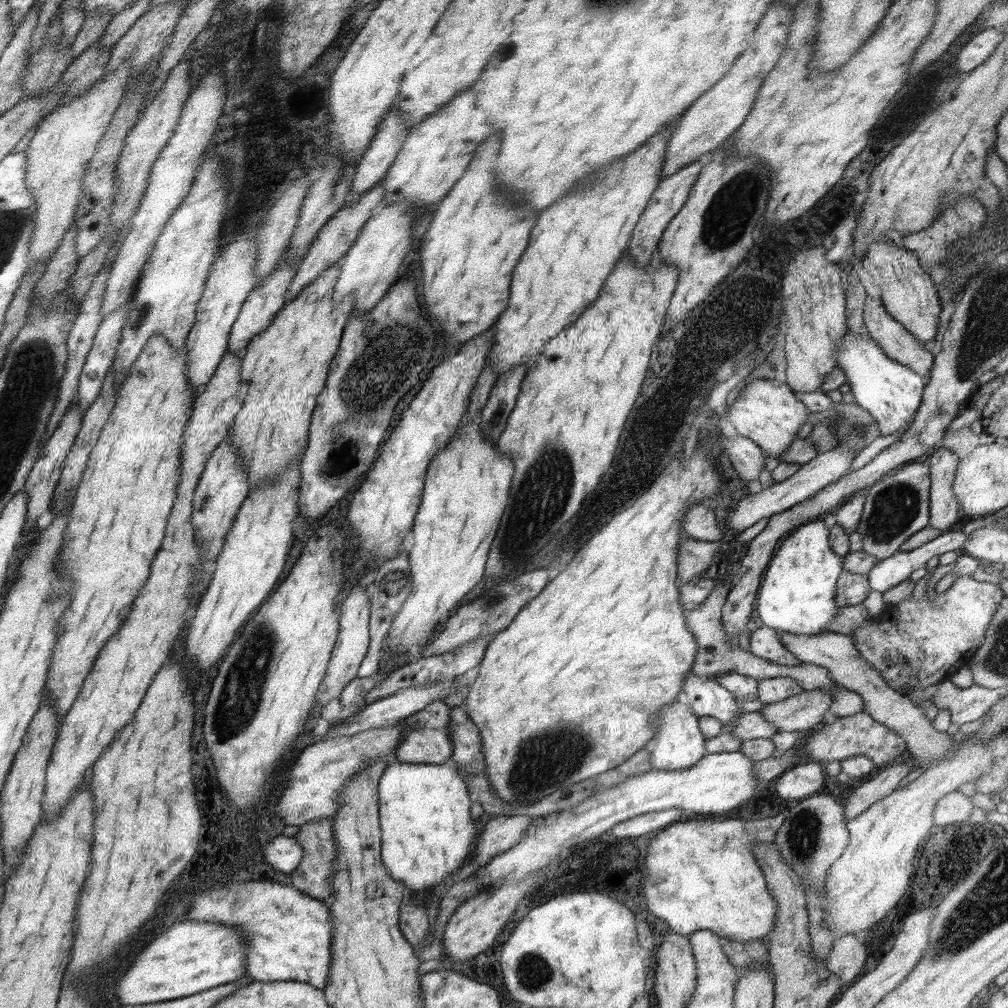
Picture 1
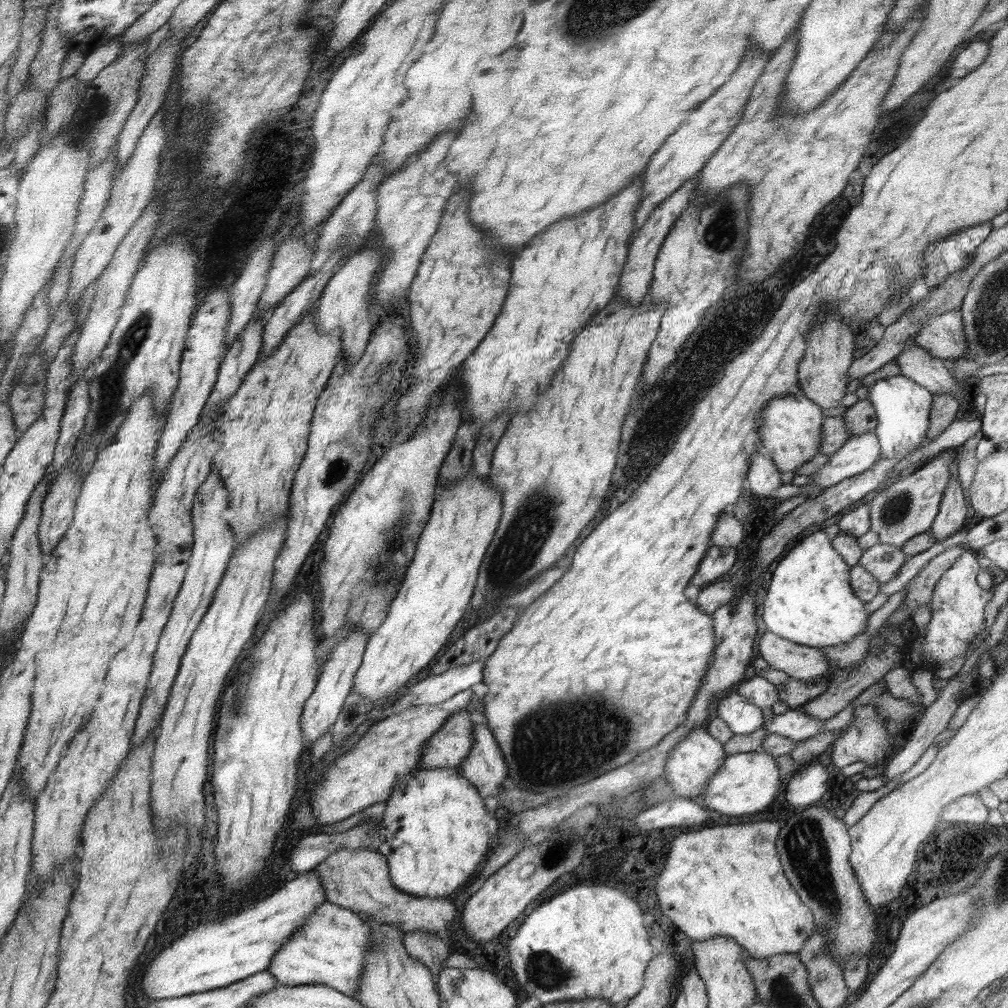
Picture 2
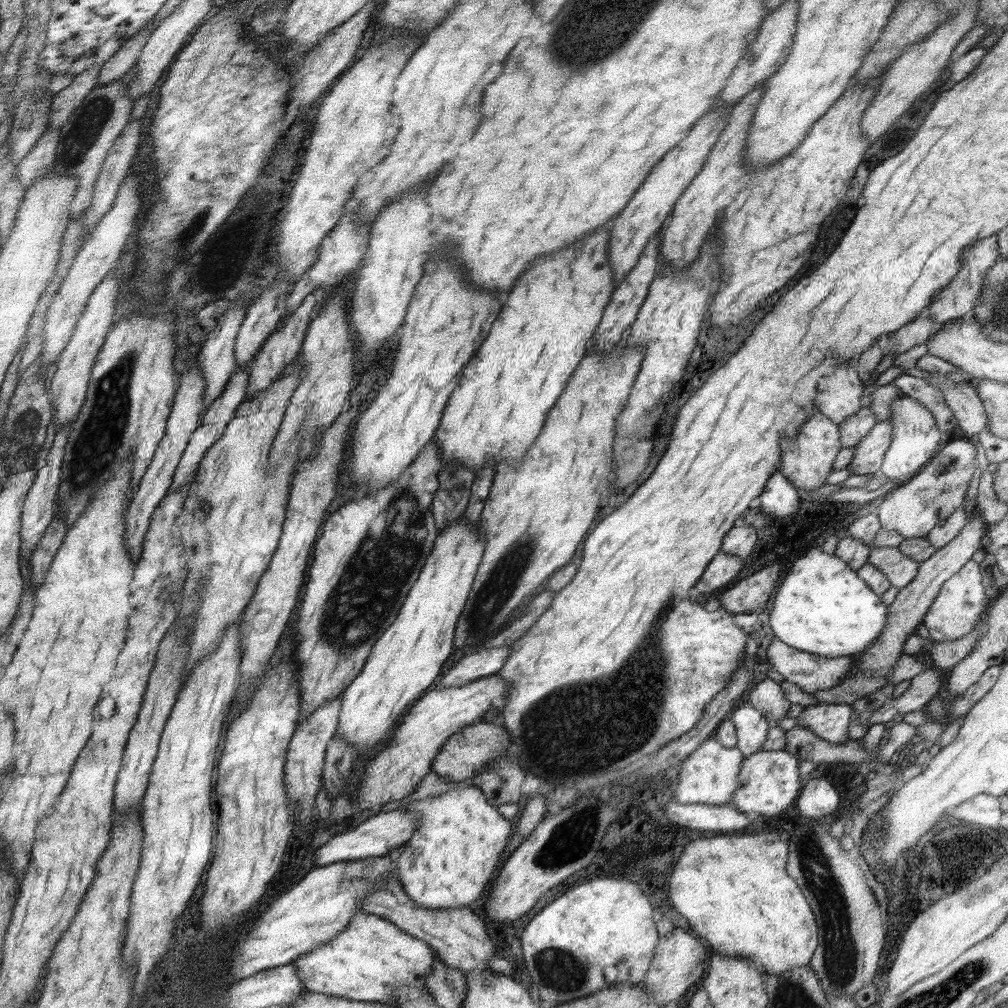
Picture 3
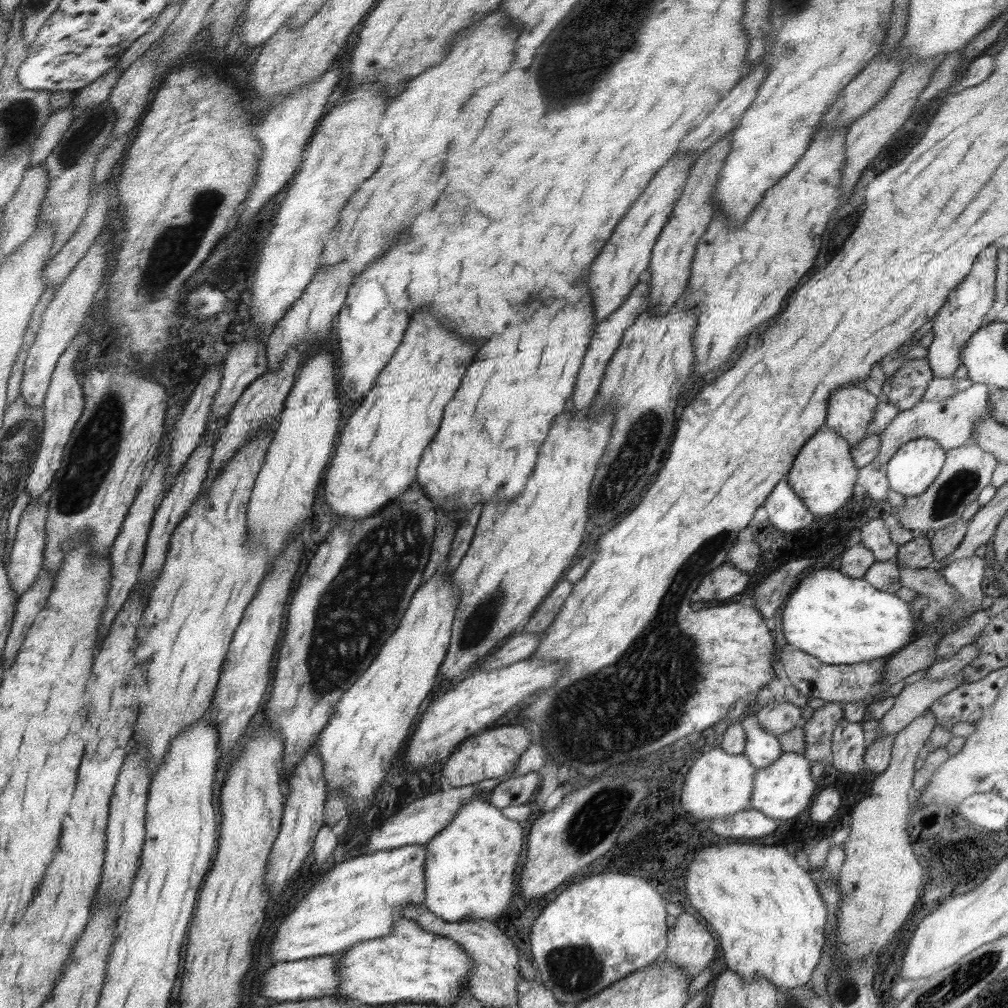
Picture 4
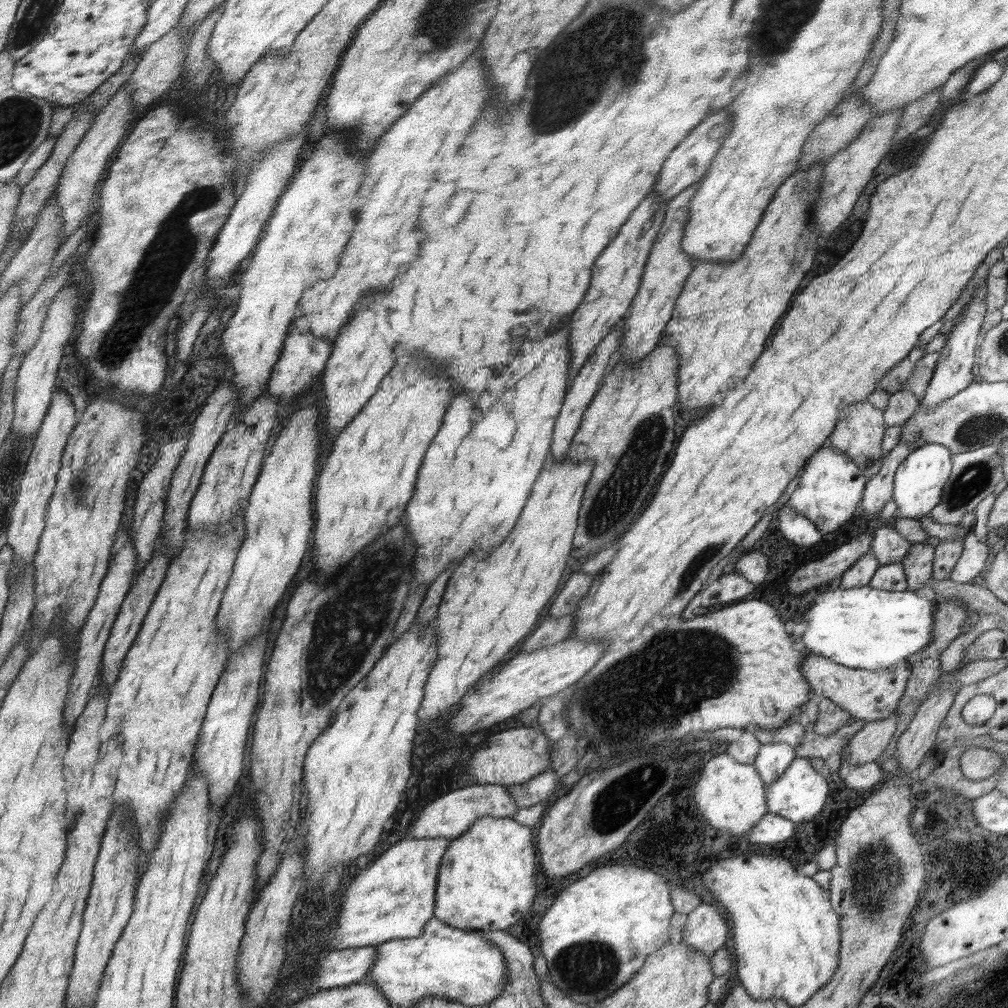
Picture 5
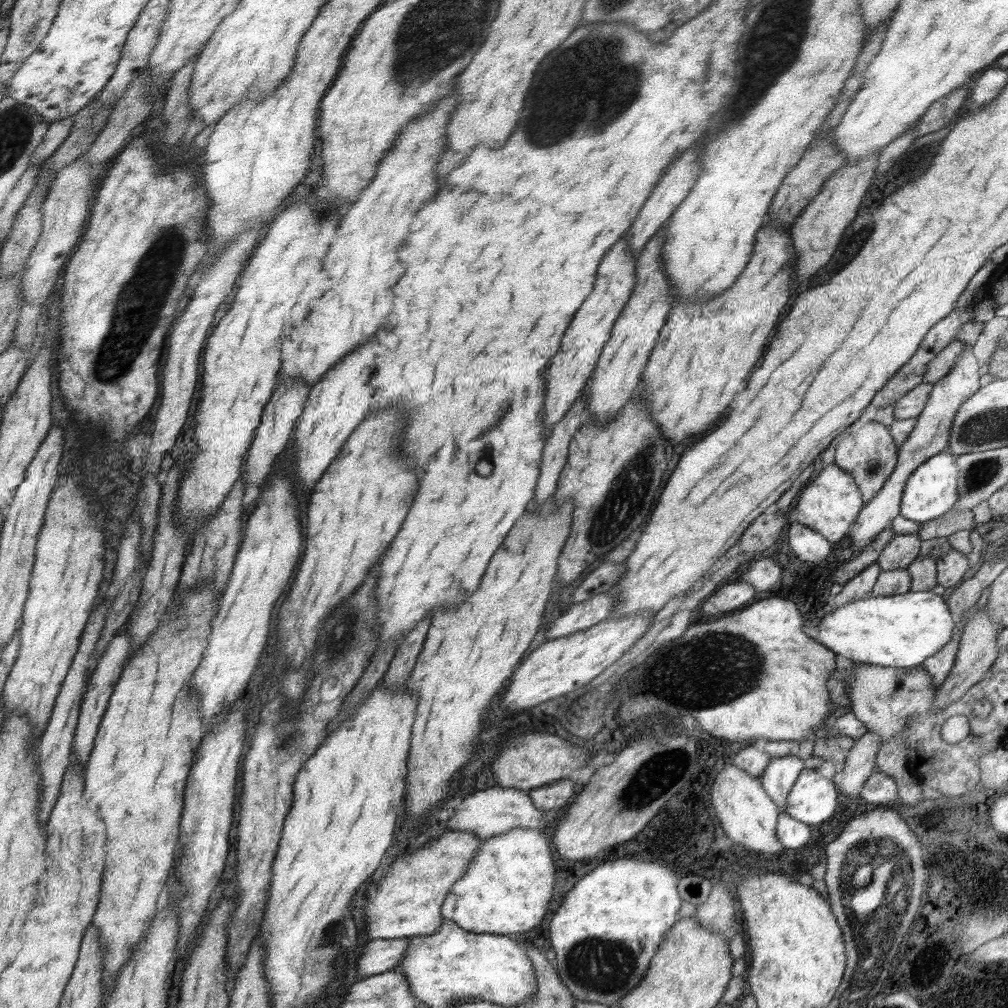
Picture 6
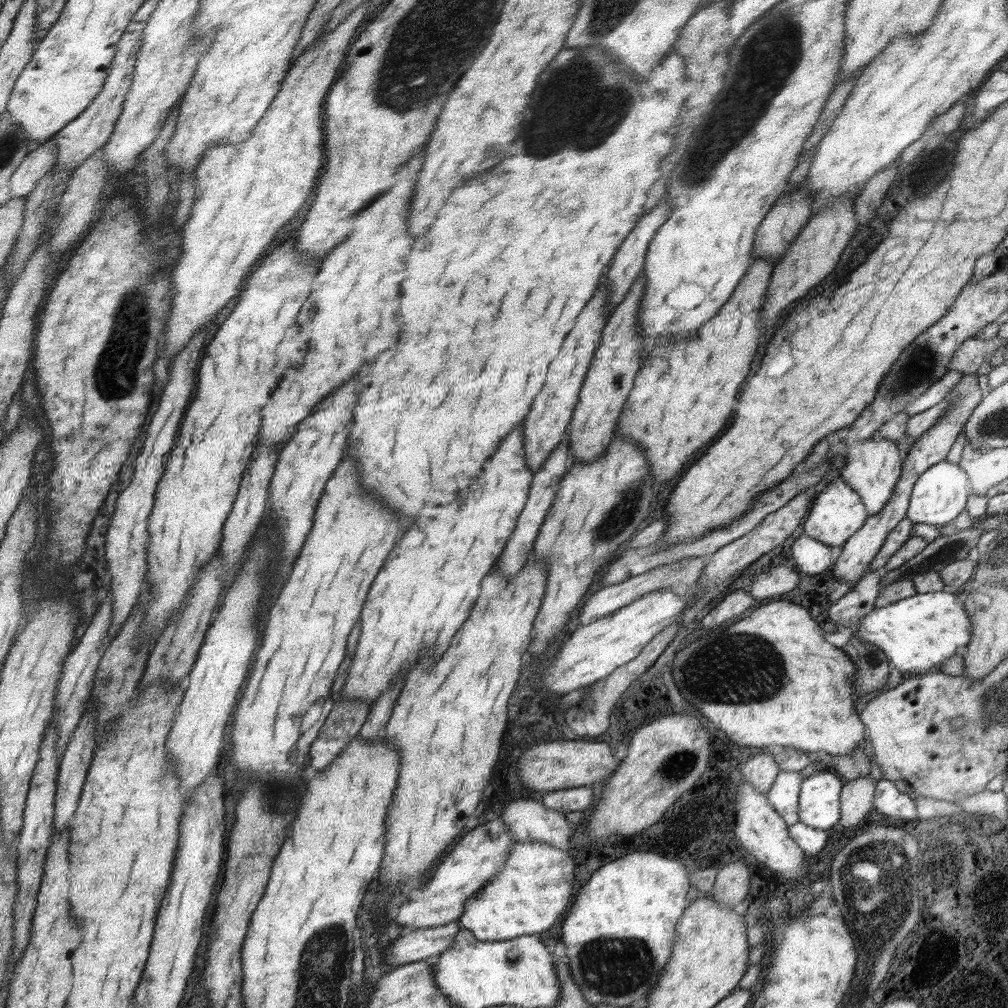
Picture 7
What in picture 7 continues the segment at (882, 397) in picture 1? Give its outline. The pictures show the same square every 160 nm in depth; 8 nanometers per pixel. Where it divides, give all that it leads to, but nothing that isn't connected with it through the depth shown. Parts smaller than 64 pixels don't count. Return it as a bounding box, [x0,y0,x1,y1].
[907,461,972,527]

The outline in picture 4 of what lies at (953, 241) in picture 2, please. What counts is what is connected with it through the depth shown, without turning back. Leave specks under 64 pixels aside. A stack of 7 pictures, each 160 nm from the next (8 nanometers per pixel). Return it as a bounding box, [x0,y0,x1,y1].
[927,244,998,378]

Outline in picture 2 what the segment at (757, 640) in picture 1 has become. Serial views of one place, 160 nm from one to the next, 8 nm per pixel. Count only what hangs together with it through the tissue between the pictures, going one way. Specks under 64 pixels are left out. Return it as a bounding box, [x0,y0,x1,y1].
[758,630,832,684]

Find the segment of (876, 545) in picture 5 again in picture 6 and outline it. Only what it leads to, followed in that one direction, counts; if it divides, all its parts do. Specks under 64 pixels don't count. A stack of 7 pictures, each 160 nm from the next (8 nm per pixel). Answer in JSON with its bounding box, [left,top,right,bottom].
[878,534,921,571]

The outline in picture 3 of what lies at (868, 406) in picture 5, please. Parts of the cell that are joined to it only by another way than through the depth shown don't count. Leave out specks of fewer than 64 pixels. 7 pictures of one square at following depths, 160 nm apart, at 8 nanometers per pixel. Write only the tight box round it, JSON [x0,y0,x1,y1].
[814,361,865,425]

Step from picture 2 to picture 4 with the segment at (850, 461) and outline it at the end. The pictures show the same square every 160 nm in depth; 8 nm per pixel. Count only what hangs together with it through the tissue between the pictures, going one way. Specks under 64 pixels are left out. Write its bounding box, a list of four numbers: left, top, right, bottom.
[872,383,991,469]

